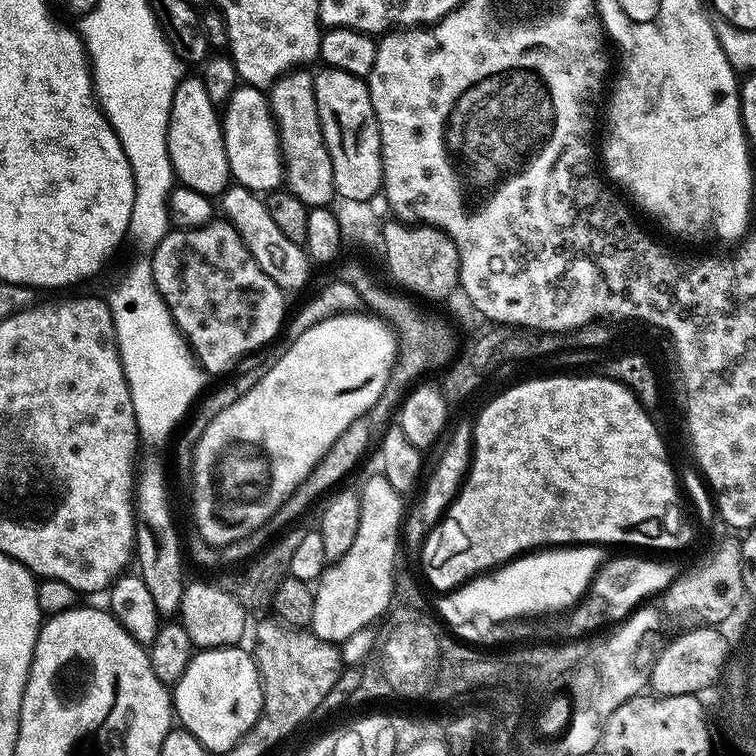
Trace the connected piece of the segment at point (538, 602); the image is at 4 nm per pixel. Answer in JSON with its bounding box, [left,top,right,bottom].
[472,544,606,622]

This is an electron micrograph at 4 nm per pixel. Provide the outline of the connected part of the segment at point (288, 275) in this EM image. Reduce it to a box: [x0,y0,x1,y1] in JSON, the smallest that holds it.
[218,183,314,294]

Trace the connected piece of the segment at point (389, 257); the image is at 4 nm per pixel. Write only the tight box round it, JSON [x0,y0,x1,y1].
[379,218,460,301]

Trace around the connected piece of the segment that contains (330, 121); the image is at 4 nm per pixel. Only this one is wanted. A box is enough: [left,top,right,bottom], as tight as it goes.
[312,66,384,200]

